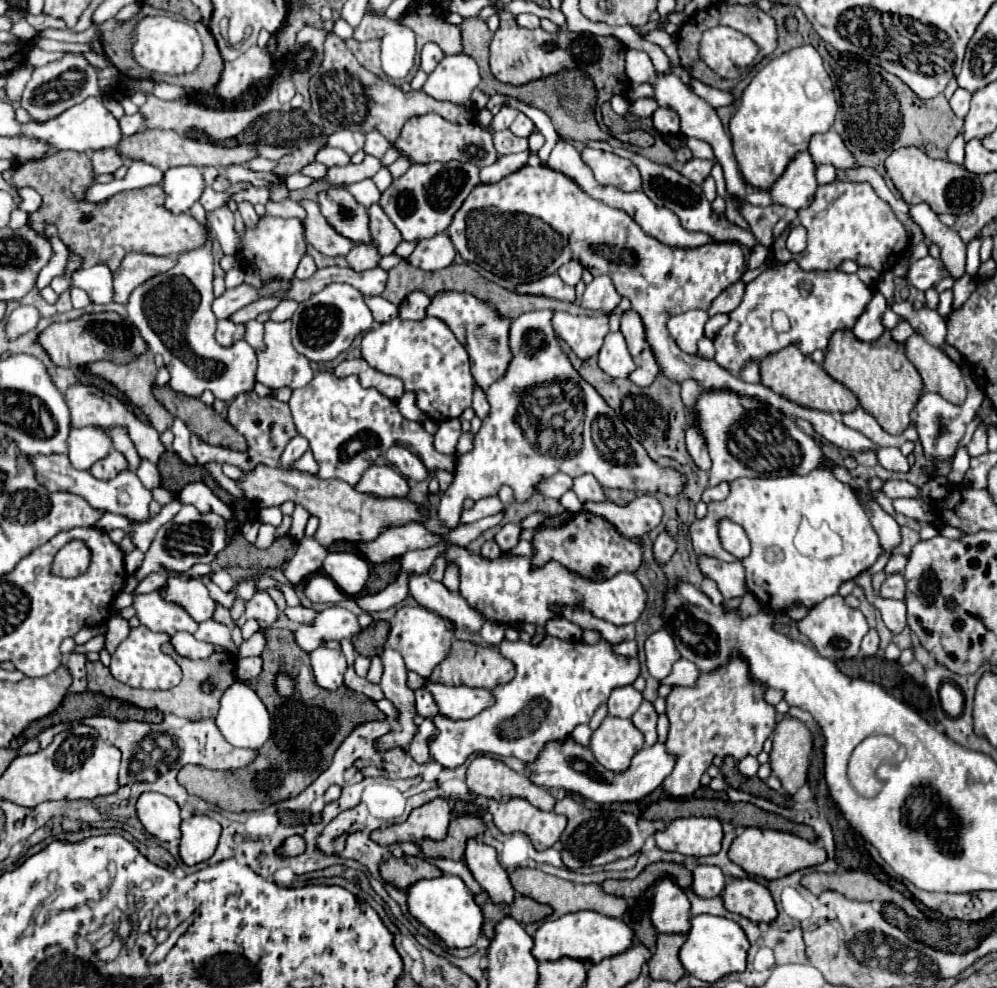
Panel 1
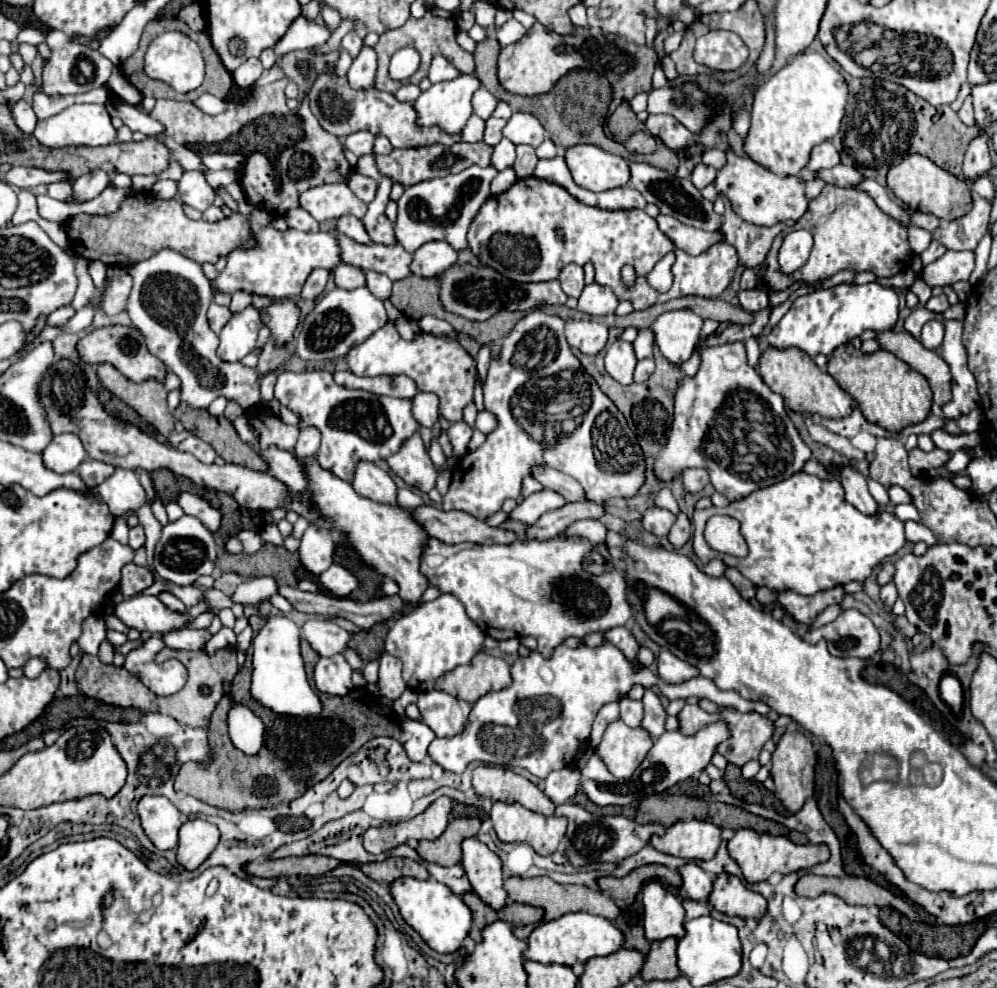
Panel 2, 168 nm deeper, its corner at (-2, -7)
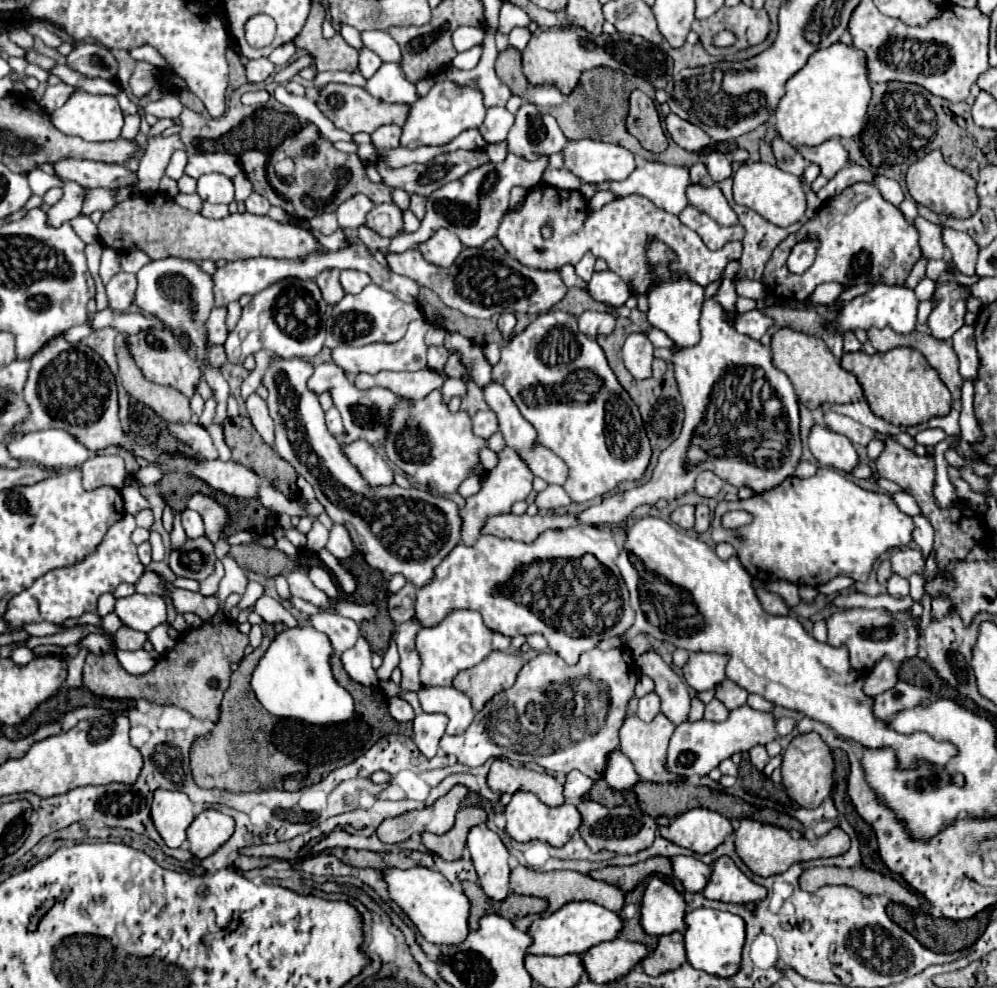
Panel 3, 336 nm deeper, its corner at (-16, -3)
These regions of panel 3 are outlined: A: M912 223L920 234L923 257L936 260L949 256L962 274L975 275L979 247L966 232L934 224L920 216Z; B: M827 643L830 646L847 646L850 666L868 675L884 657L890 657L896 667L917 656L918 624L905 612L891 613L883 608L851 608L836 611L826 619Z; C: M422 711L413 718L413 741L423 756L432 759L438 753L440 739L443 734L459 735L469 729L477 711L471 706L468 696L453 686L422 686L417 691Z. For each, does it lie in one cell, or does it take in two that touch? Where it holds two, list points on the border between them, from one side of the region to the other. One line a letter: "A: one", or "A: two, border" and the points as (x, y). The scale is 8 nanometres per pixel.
A: two, border (943, 227), (941, 236), (948, 255)
B: one
C: two, border (422, 711), (443, 713), (448, 718), (445, 732)

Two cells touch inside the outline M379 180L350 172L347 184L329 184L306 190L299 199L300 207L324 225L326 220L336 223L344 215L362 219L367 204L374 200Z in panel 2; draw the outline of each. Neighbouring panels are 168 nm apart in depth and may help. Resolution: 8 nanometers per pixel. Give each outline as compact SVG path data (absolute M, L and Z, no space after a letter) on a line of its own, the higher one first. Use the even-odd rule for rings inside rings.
M355 170L350 172L349 181L346 184L350 187L350 190L360 198L365 204L369 204L376 197L379 180L368 178L358 174Z
M329 184L308 189L301 195L299 203L321 225L326 220L336 223L344 215L362 219L367 211L367 204L346 184Z

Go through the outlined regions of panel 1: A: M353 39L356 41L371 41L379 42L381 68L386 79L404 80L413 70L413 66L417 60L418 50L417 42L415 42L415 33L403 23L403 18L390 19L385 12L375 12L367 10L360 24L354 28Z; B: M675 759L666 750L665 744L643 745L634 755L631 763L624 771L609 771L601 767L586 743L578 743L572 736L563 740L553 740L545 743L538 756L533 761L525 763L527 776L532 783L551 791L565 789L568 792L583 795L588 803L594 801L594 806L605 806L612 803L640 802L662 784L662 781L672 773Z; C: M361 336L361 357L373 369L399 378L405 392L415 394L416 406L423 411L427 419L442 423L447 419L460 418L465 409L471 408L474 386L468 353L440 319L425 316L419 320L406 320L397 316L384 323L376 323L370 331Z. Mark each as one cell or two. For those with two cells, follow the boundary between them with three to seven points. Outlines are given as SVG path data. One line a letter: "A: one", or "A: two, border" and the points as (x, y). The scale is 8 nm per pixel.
A: one
B: one
C: one

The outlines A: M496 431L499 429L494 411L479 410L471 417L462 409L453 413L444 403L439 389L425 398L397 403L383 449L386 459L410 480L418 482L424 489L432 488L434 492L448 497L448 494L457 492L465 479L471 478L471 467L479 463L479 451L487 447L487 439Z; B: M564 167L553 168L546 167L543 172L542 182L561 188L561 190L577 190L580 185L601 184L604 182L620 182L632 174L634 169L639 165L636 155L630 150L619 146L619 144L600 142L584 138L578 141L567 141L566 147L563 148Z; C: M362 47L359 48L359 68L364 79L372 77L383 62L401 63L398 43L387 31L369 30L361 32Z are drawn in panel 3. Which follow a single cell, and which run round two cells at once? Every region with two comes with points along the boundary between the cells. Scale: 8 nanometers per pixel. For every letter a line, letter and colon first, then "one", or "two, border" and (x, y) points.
A: two, border (471, 417), (471, 431), (486, 440)
B: two, border (564, 167), (567, 167), (582, 183)
C: two, border (363, 45), (366, 45), (383, 61)

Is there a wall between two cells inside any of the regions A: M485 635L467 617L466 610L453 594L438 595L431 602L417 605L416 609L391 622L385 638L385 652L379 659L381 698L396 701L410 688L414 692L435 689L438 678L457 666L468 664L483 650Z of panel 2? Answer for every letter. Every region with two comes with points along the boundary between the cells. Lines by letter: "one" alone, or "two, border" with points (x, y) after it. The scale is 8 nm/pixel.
A: two, border (385, 652), (388, 651), (401, 662), (402, 679), (407, 686)

